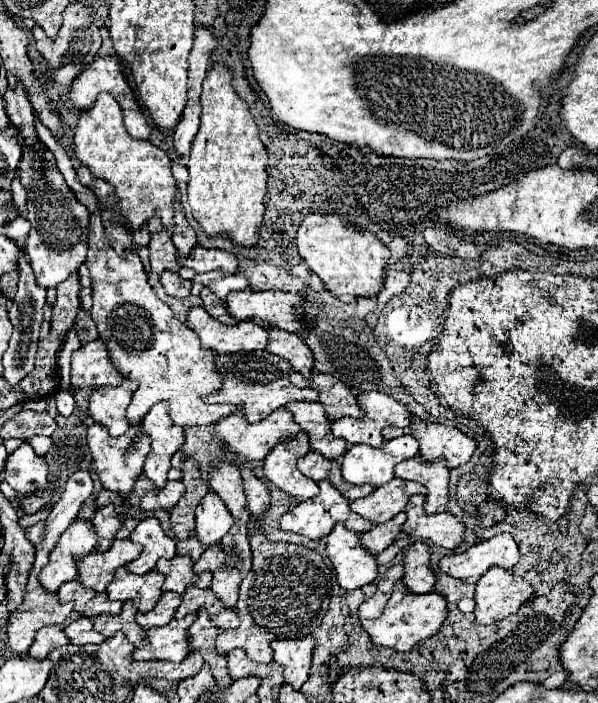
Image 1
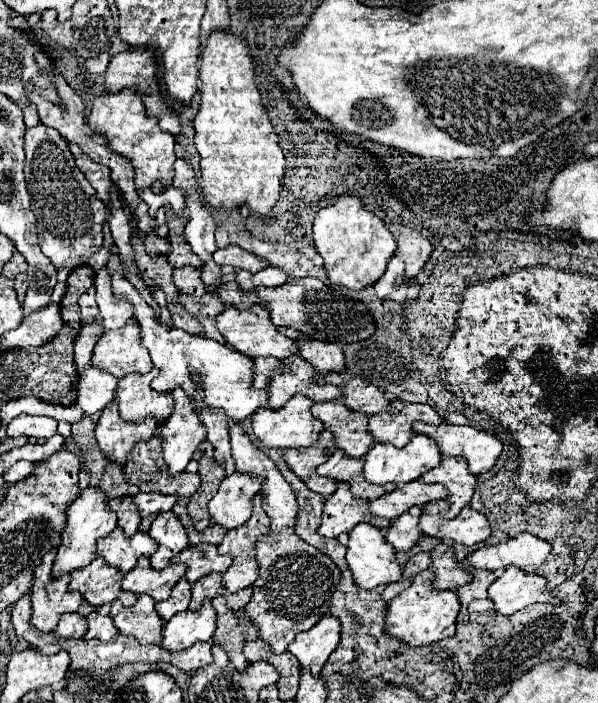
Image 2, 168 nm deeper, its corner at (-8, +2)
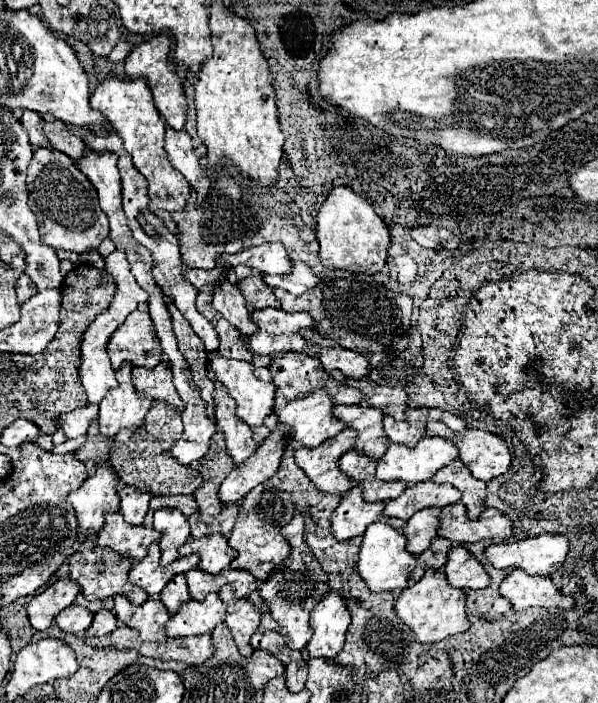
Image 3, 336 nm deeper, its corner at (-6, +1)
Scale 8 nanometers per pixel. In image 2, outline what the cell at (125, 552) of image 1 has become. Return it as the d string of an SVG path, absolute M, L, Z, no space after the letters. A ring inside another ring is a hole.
M114 528L110 536L98 540L98 554L100 554L108 564L116 566L116 568L118 568L120 572L124 572L124 574L130 572L130 570L136 566L136 562L138 562L140 556L150 556L154 550L156 550L156 540L152 540L152 536L150 536L148 532L136 532L132 538L126 538L120 528Z

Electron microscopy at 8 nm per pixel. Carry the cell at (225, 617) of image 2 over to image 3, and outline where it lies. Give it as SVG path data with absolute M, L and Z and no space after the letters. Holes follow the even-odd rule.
M230 585L222 587L222 591L218 593L220 599L228 605L226 607L226 619L224 619L224 625L230 629L236 645L238 645L238 651L244 655L244 657L250 657L252 655L252 647L250 647L250 637L252 633L258 629L258 623L260 623L260 611L248 601L240 601L234 597Z

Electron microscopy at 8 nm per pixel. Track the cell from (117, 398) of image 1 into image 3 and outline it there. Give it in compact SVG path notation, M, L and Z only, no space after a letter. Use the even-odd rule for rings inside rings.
M162 361L154 369L144 369L144 367L134 367L132 369L132 383L138 395L144 395L152 401L166 401L174 409L182 411L182 399L178 397L174 383L172 383L172 371L170 363Z

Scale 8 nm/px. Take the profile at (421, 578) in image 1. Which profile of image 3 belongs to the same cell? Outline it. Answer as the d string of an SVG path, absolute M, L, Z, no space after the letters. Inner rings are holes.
M456 545L448 551L444 573L448 583L458 589L484 589L490 583L482 563L462 545Z

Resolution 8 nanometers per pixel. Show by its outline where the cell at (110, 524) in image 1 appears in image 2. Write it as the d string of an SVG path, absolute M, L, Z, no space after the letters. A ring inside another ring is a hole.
M120 496L120 498L114 498L108 502L108 506L118 514L118 526L126 532L126 536L130 538L138 526L140 526L140 510L138 506L132 502L130 496Z

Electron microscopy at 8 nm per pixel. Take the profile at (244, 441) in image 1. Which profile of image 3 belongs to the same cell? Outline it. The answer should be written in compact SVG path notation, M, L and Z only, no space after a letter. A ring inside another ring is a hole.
M316 391L314 395L290 401L284 409L276 409L274 415L278 423L288 429L292 439L314 449L346 427L340 421L334 421L332 407L334 403L330 395L326 391Z

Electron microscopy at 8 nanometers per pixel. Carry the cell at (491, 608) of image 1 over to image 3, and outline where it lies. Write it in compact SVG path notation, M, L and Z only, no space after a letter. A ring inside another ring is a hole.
M514 569L504 577L500 583L500 595L512 603L514 611L526 607L574 607L574 599L562 595L548 577L532 577L520 569Z

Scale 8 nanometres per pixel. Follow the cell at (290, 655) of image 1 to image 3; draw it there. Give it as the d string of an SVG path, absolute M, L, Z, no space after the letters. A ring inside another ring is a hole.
M334 591L326 593L326 597L312 609L310 615L312 637L304 647L304 655L334 659L344 645L344 635L348 625L350 625L350 615L346 611L342 597Z

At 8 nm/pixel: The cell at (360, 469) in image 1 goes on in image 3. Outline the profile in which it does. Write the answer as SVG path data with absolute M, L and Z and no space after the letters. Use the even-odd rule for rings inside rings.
M424 435L422 441L418 441L418 445L414 449L408 449L406 445L398 445L398 443L390 443L384 457L378 459L376 465L376 479L378 481L404 481L404 483L420 483L420 481L428 481L432 479L432 475L450 465L450 461L454 461L458 457L458 449L454 449L454 445L450 441L444 441L442 437L434 437L434 435Z

